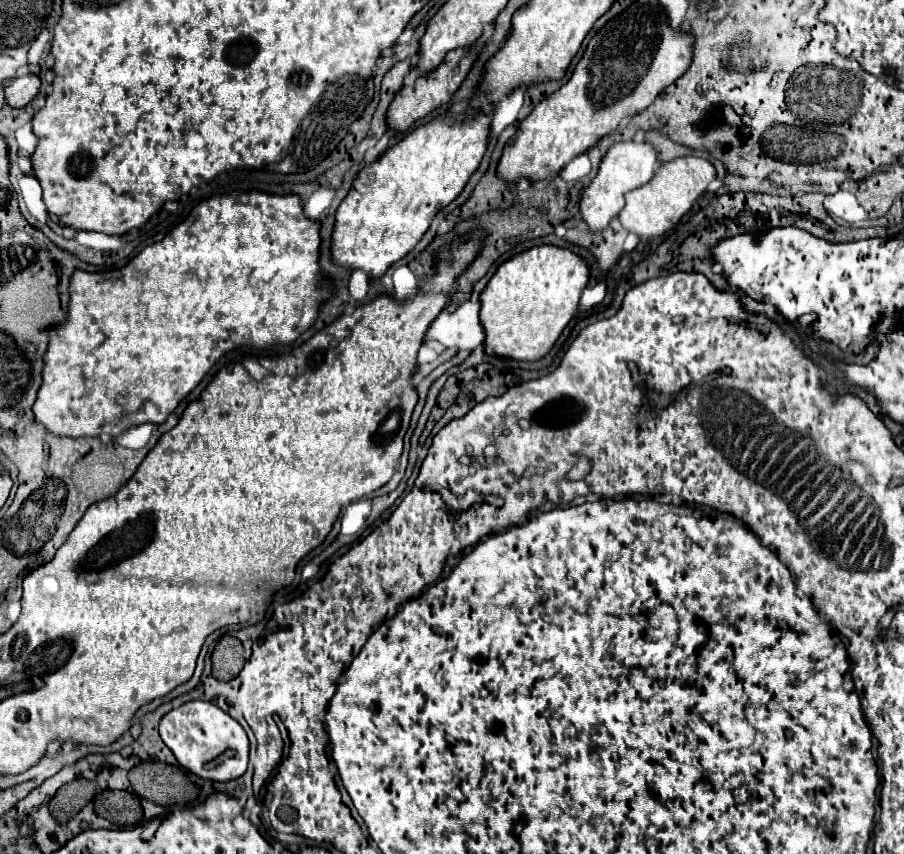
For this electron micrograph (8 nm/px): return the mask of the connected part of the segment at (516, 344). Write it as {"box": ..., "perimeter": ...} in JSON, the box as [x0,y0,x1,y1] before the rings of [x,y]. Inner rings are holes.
{"box":[480,245,588,361],"perimeter":[[[540,245],[504,261],[480,295],[480,323],[486,333],[486,355],[516,361],[542,359],[578,311],[586,283],[588,267],[570,249]]]}

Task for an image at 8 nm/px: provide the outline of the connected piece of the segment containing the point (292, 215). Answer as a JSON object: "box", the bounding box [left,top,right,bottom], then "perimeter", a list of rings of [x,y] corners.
{"box":[32,191,330,437],"perimeter":[[[250,191],[250,193],[210,197],[202,201],[162,241],[146,247],[128,265],[120,269],[102,271],[102,273],[74,271],[68,287],[70,291],[68,317],[62,325],[48,329],[50,341],[44,353],[42,385],[38,389],[36,403],[32,405],[34,421],[44,425],[48,433],[62,437],[86,437],[86,435],[98,437],[102,433],[118,437],[124,431],[142,423],[156,423],[156,425],[164,423],[168,415],[178,407],[178,403],[204,379],[204,375],[224,353],[244,345],[256,349],[268,349],[272,345],[290,345],[300,333],[304,333],[314,323],[320,303],[330,297],[330,291],[324,289],[324,279],[318,275],[318,249],[320,249],[318,223],[304,217],[302,201],[298,195],[266,195],[260,191]]]}

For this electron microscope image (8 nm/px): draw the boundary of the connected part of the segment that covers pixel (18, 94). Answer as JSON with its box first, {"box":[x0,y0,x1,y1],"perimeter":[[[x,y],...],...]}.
{"box":[4,73,40,107],"perimeter":[[[26,73],[22,77],[12,79],[12,83],[4,85],[4,95],[6,95],[6,103],[10,107],[26,107],[38,93],[40,89],[40,79],[38,75]]]}

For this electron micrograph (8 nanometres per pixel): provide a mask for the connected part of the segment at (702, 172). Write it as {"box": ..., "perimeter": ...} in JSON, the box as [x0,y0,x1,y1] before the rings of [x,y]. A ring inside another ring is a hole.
{"box":[618,157,716,239],"perimeter":[[[680,157],[662,163],[646,185],[626,195],[626,205],[620,211],[618,219],[626,231],[636,233],[640,239],[660,237],[666,231],[670,231],[690,211],[694,201],[706,191],[708,183],[714,177],[716,177],[714,165],[702,157]]]}

